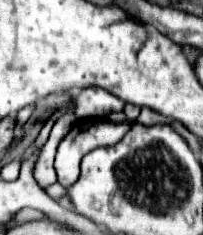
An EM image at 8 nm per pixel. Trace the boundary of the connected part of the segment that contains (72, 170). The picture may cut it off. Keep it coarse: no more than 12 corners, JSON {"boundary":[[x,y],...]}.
{"boundary":[[126,104],[122,123],[100,117],[78,121],[58,145],[58,183],[70,187],[80,159],[118,143],[140,114]]}

